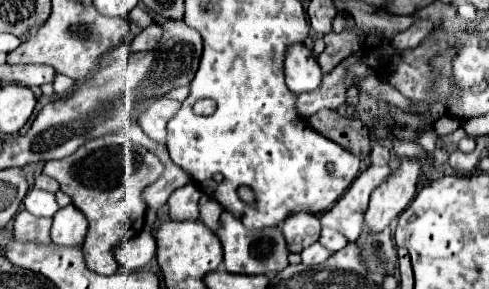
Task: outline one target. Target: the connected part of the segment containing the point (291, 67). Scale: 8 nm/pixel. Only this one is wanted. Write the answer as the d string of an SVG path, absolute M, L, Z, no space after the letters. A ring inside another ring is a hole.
M293 45L285 59L285 83L295 93L311 93L323 81L323 71L315 55L305 45Z

